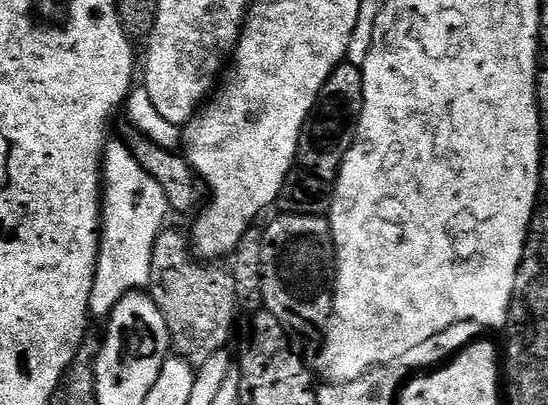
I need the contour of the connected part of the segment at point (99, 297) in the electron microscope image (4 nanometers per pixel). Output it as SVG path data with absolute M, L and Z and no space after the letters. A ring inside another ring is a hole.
M110 140L103 158L101 250L89 300L89 311L94 318L108 318L121 299L148 286L153 248L157 236L166 228L165 216L170 213L163 187L139 164L128 144L124 140Z

